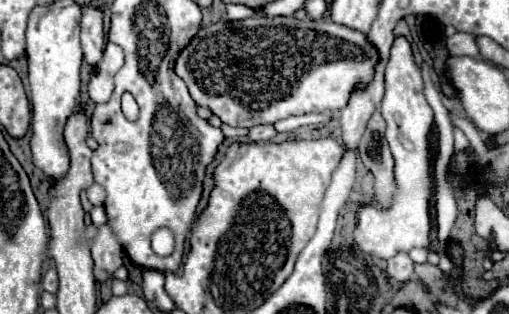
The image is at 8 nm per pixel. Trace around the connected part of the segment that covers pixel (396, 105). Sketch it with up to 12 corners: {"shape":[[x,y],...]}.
{"shape":[[396,37],[380,113],[388,209],[360,207],[354,245],[388,261],[430,247],[432,107]]}

